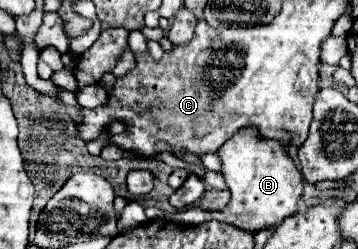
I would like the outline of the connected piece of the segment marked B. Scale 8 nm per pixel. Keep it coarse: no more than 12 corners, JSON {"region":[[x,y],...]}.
{"region":[[256,127],[222,145],[230,203],[168,222],[216,219],[248,233],[296,213],[304,183],[278,141]]}

